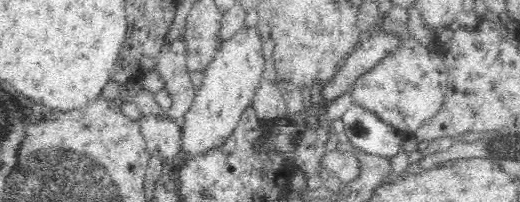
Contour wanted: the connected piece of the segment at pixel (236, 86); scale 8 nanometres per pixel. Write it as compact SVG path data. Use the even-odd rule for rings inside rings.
M245 26L235 34L243 36L243 46L218 46L217 53L211 64L205 70L201 87L196 90L196 95L191 108L185 114L182 131L182 147L189 155L199 155L209 147L223 143L237 126L239 116L254 99L254 94L265 69L263 57L263 40L259 30L253 26Z

